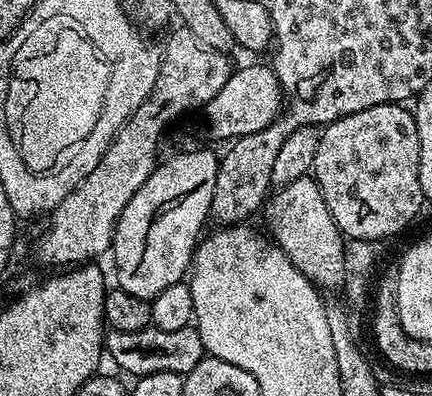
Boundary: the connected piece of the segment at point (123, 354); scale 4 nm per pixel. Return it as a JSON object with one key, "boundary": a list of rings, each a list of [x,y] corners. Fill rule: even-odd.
{"boundary":[[[192,325],[182,327],[182,331],[162,331],[151,327],[142,331],[108,329],[104,335],[104,347],[107,356],[112,356],[113,363],[121,369],[119,372],[129,373],[132,379],[154,375],[154,371],[174,371],[187,375],[206,356],[202,335]]]}

